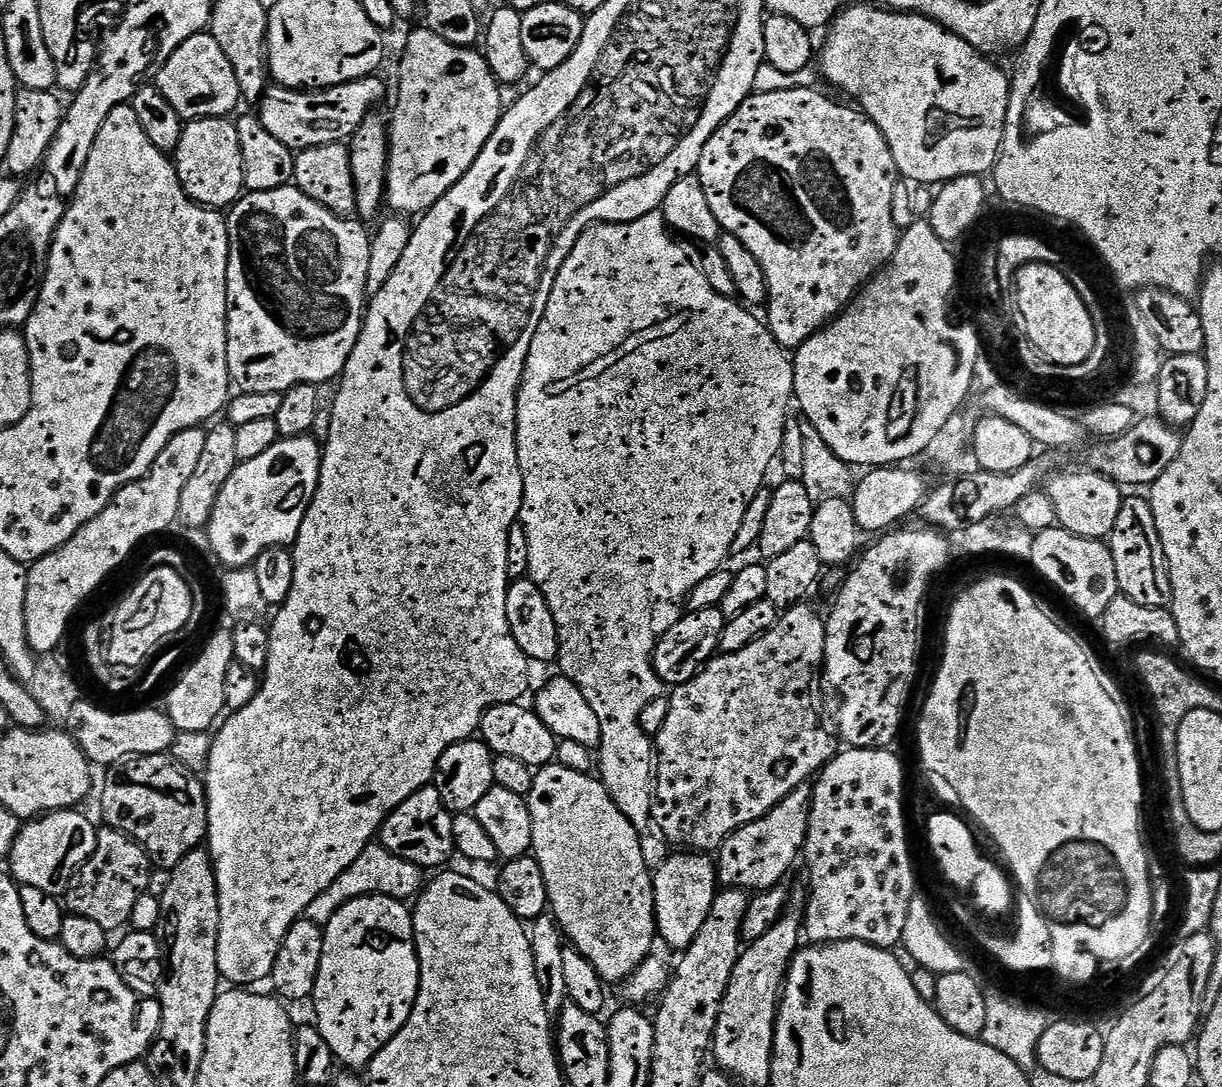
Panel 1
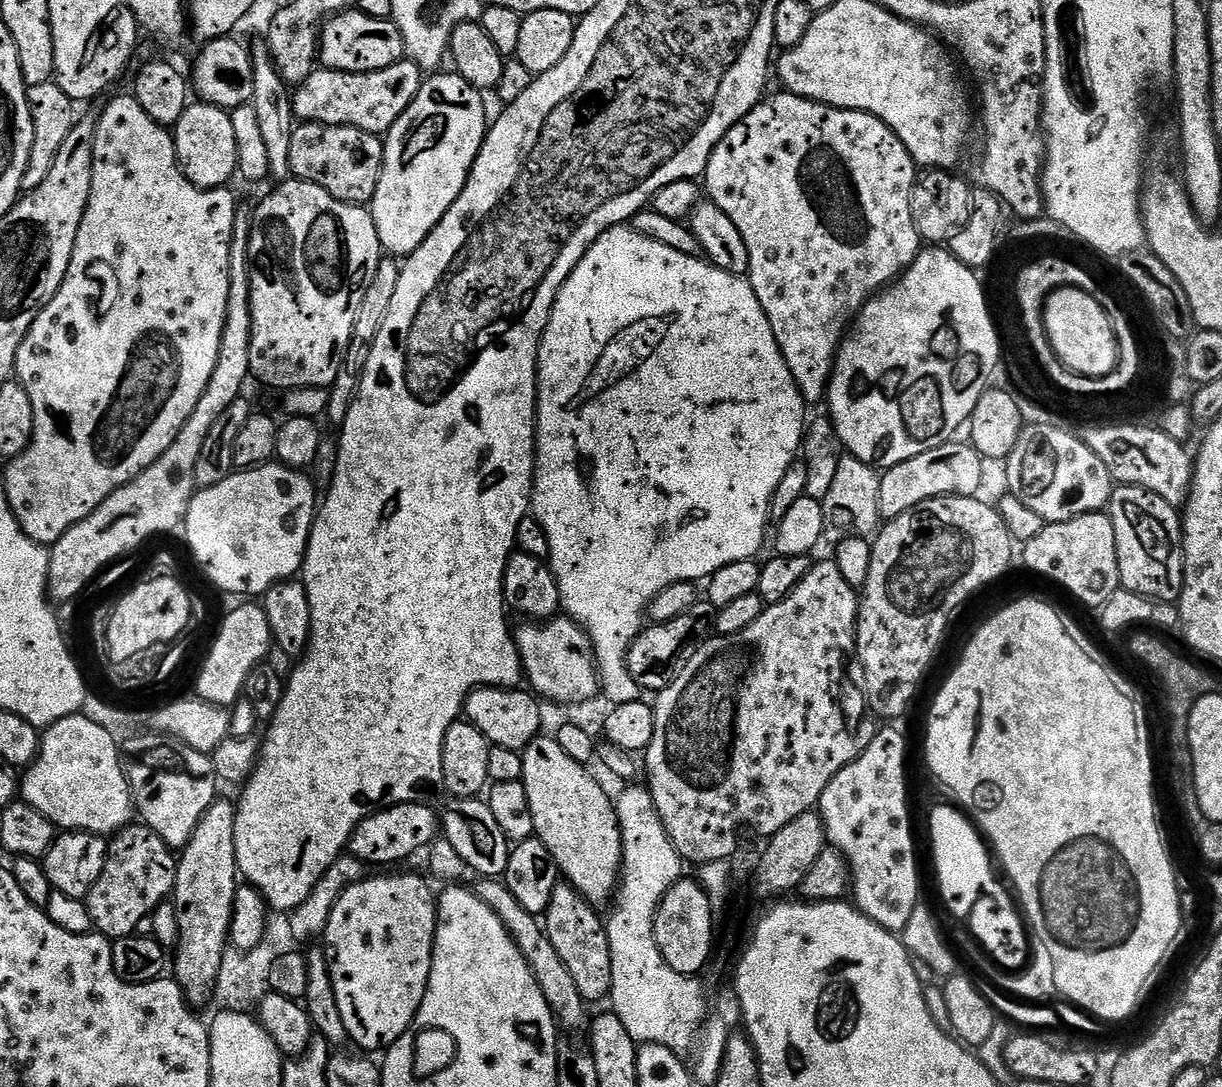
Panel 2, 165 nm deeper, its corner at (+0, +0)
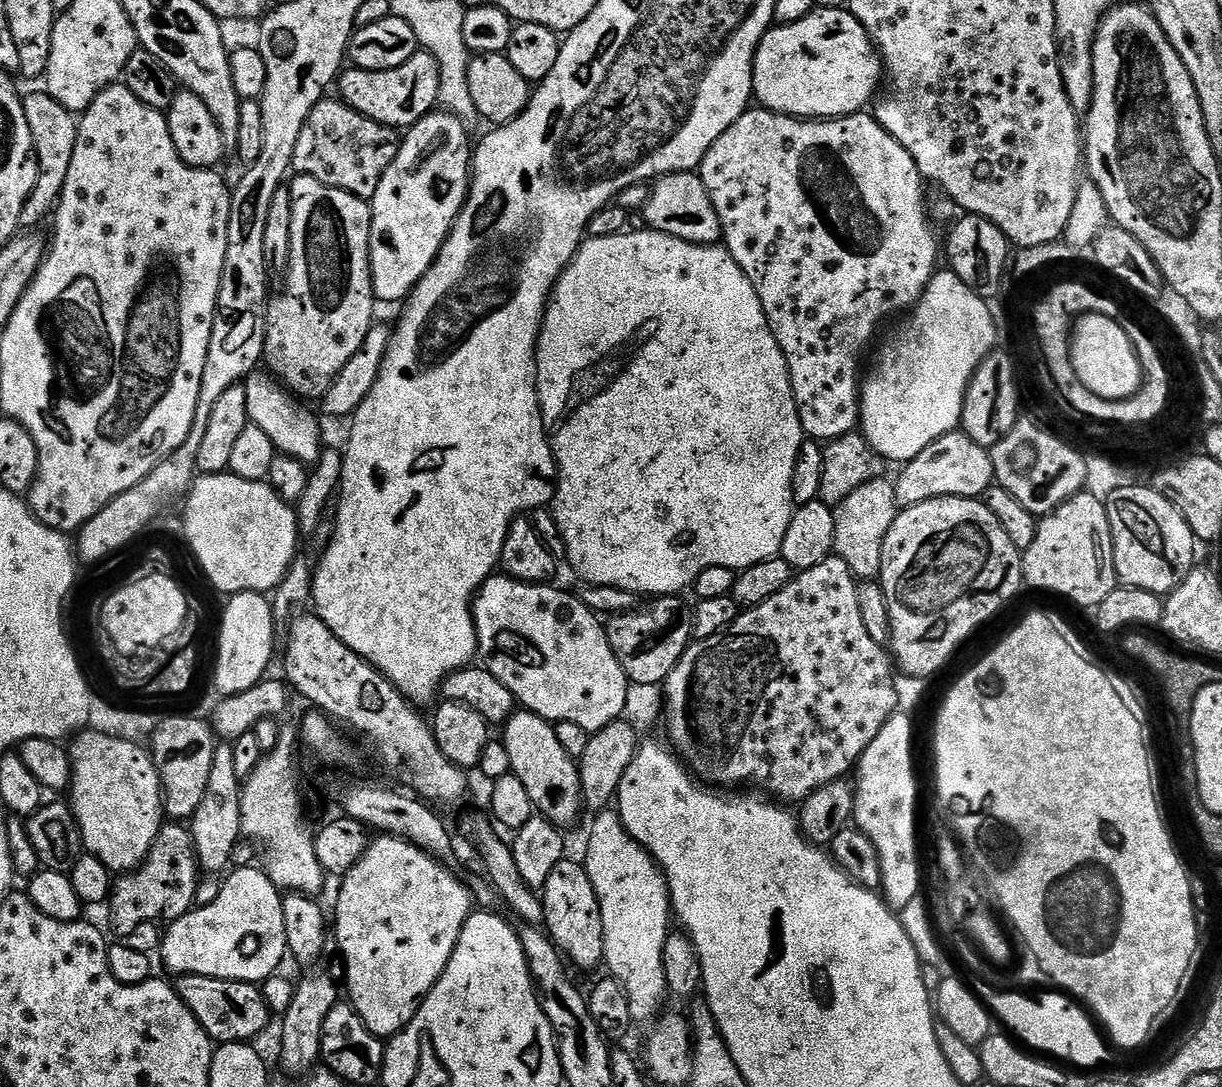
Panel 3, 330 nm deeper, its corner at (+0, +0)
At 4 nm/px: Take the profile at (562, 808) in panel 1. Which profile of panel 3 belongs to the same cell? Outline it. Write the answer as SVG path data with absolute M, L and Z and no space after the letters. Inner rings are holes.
M517 710L503 725L502 732L506 751L510 754L511 775L522 778L533 809L554 825L574 823L576 815L582 812L580 770L577 761L562 750L555 727L538 714Z

